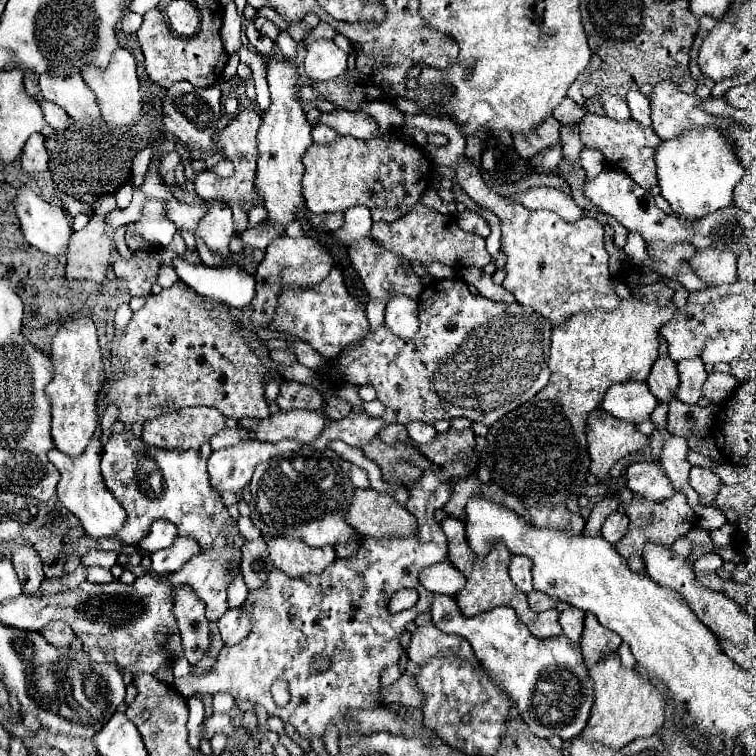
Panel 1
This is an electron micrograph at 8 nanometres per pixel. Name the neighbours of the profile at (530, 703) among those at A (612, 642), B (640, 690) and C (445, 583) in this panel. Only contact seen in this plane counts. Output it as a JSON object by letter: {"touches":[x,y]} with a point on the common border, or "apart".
{"A":{"touches":[582,656]},"B":{"touches":[593,700]},"C":{"touches":[445,594]}}

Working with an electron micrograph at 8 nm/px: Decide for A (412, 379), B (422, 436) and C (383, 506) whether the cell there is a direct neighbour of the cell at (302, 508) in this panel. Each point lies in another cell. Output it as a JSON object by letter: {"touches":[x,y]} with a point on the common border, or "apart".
{"A":{"touches":[318,449]},"B":"apart","C":{"touches":[345,514]}}

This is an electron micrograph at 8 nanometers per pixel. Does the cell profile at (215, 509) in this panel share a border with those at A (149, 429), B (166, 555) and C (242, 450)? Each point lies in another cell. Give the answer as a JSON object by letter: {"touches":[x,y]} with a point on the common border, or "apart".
{"A":{"touches":[166,448]},"B":{"touches":[194,540]},"C":{"touches":[209,480]}}

